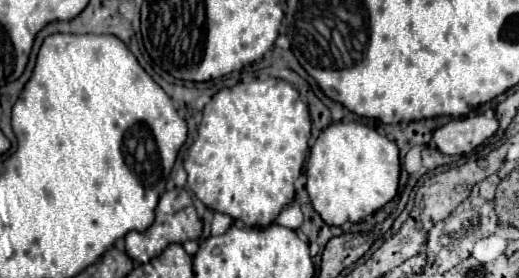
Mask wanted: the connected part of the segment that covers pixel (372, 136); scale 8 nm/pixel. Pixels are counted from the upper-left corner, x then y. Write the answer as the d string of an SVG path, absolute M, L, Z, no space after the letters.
M358 121L330 123L326 129L322 129L320 137L310 149L310 157L306 163L306 191L310 195L312 207L320 213L320 217L328 225L338 225L338 227L346 221L356 223L362 217L382 209L388 201L394 199L398 191L398 179L400 179L400 159L396 143L390 141L386 135L378 133L376 129Z

